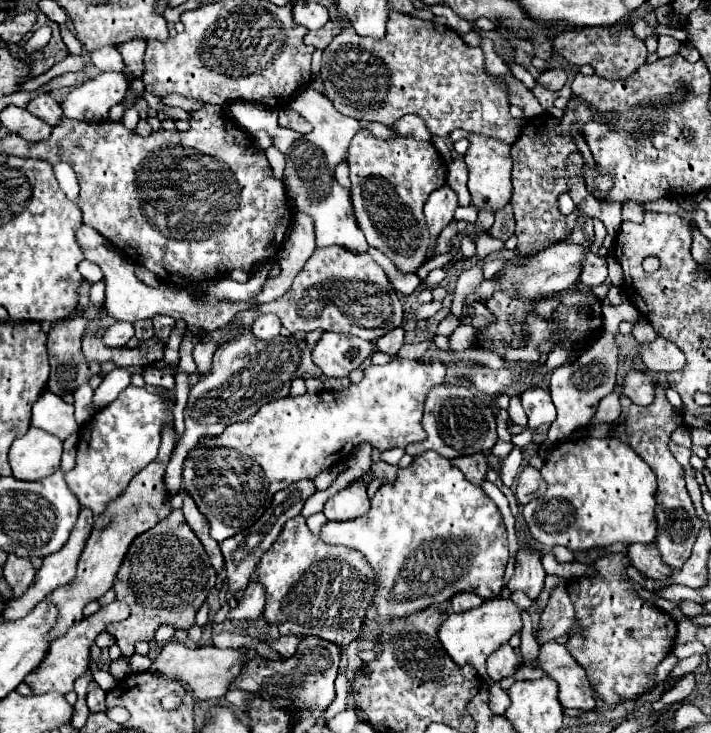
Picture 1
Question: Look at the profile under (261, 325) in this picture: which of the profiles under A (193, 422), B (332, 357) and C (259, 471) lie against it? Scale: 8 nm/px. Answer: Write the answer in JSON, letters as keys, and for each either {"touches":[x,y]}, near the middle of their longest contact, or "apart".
{"A":{"touches":[262,339]},"B":"apart","C":"apart"}

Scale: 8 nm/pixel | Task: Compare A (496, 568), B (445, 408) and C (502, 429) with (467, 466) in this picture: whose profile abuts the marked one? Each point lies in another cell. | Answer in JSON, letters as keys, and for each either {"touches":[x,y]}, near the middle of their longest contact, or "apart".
{"A":{"touches":[464,474]},"B":{"touches":[466,455]},"C":"apart"}

